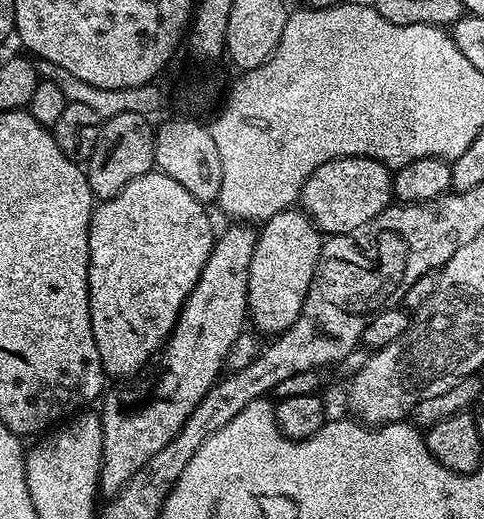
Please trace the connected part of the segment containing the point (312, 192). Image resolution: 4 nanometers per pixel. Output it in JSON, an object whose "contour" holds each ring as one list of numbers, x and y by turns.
{"contour":[[342,157,321,163,305,183,301,208,324,235,357,231,392,204,392,176,391,169,368,157]]}

